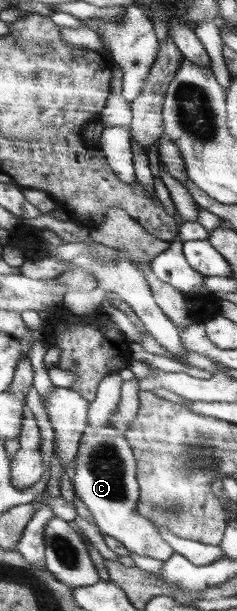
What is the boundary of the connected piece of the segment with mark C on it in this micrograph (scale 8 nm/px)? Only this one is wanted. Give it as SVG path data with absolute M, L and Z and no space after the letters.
M85 425L79 440L75 463L73 489L95 519L102 534L117 539L132 553L147 555L165 561L175 552L173 547L159 534L158 527L136 511L140 497L136 480L137 461L124 434L111 425L92 428Z

